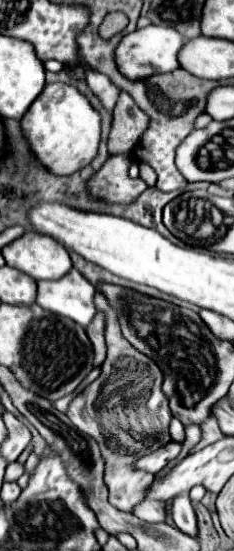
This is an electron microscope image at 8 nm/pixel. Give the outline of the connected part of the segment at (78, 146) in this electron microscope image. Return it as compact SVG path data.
M53 82L43 88L25 118L21 118L21 128L37 160L51 174L75 174L89 166L101 142L101 114L91 106L87 96L65 82Z

